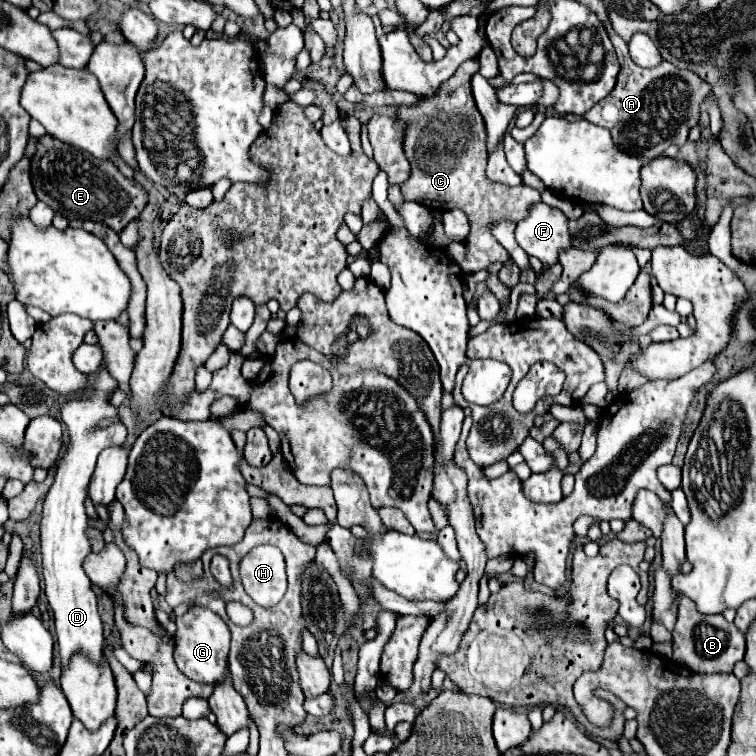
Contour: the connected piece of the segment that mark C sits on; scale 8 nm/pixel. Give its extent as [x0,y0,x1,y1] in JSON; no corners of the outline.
[394,58,546,272]

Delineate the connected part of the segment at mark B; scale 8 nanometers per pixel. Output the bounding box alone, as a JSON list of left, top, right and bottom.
[672,596,746,674]

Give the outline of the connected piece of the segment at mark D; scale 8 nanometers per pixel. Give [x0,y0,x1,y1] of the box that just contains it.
[40,366,128,666]

